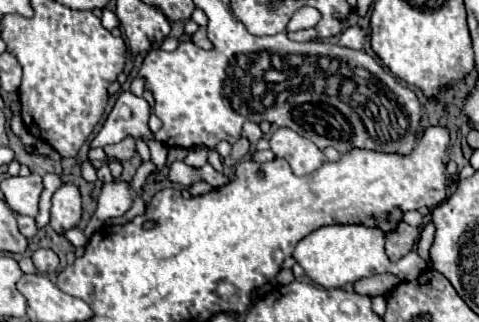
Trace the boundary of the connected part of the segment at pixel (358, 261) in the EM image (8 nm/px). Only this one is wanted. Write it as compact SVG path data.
M325 226L305 236L293 250L293 258L301 264L305 274L323 288L343 288L347 282L353 284L371 274L395 274L401 282L411 282L427 270L425 261L415 250L402 260L391 262L385 254L385 234L379 228L365 226Z

